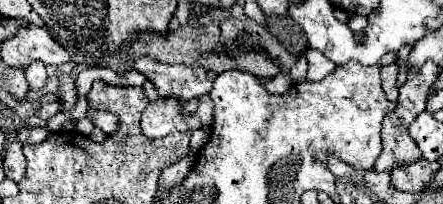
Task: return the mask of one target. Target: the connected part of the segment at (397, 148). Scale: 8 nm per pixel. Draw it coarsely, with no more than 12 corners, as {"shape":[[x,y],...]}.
{"shape":[[395,114],[383,122],[383,152],[375,172],[391,172],[399,164],[421,158],[407,132],[393,126]]}

